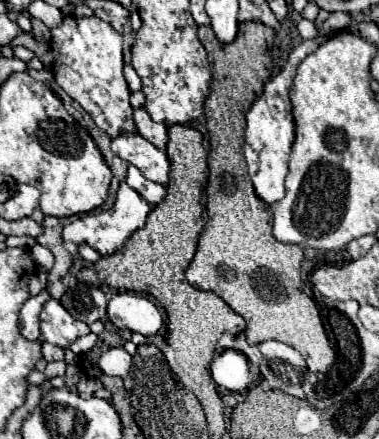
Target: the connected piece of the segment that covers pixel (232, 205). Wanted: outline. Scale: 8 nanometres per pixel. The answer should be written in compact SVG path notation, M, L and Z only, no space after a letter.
M242 22L237 39L225 45L217 41L211 27L199 27L199 41L207 49L213 76L211 93L205 101L209 131L209 221L199 237L197 253L185 275L195 289L217 293L247 321L247 343L257 345L267 339L287 343L305 357L309 371L317 373L331 367L335 359L335 351L331 357L331 345L337 350L335 335L327 319L329 308L320 307L319 315L314 299L301 291L303 249L299 245L279 243L273 237L273 215L267 209L269 205L255 195L243 157L245 115L271 79L265 63L272 63L275 33L261 22Z

